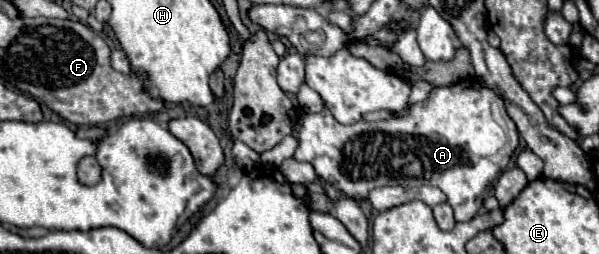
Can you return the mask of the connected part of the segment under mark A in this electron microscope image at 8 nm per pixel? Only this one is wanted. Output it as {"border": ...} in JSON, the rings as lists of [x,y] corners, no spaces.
{"border":[[[460,80],[452,86],[434,88],[430,98],[414,104],[408,114],[376,122],[360,120],[356,124],[340,124],[332,118],[332,112],[324,108],[318,114],[306,114],[304,124],[296,126],[294,134],[300,138],[294,158],[298,162],[310,162],[322,180],[336,186],[348,198],[366,200],[368,194],[380,186],[438,186],[448,196],[456,222],[468,222],[478,214],[486,188],[490,188],[498,172],[508,166],[520,140],[516,124],[504,110],[504,100],[478,80]]]}

